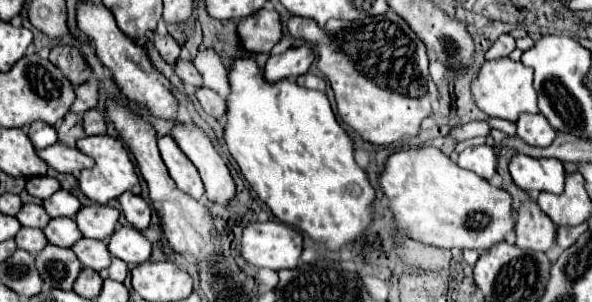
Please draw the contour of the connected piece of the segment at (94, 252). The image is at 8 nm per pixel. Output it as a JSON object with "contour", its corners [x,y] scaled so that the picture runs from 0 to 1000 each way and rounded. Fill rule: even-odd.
{"contour":[[[137,791],[137,798],[130,798],[120,825],[127,831],[127,844],[133,851],[133,864],[137,864],[144,884],[154,884],[154,891],[160,891],[160,897],[171,897],[171,891],[181,891],[181,884],[184,884],[188,838],[184,838],[177,798]]]}

